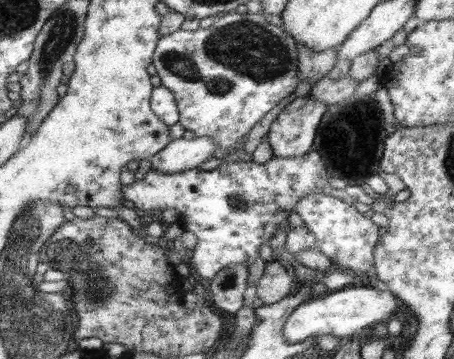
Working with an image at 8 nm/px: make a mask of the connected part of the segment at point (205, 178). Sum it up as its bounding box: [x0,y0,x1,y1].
[122,149,375,283]

